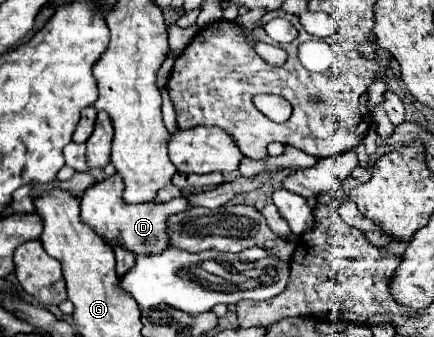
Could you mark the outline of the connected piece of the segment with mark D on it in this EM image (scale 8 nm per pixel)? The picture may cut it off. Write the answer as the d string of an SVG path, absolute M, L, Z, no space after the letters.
M119 174L103 178L81 196L81 220L87 222L99 236L103 236L111 246L119 244L135 254L157 254L167 248L165 220L169 214L183 212L189 208L187 198L173 198L169 202L155 204L125 204L123 202L123 180Z

